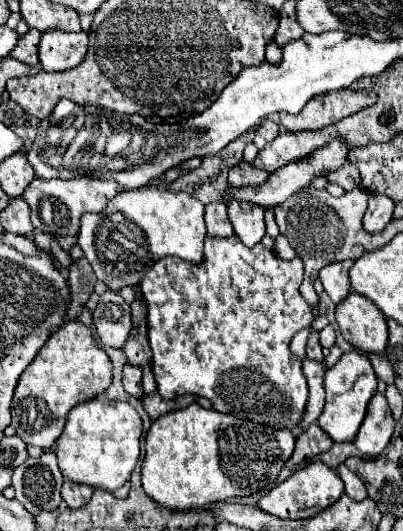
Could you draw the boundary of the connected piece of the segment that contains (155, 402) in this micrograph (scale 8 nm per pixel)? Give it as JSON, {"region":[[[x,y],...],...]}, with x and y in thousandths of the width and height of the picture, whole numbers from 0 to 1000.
{"region":[[[375,740],[375,744],[360,744],[355,748],[355,766],[360,766],[360,778],[385,793],[395,789],[400,782],[429,774],[429,770],[449,770],[469,759],[484,759],[489,751],[484,748],[454,748],[454,751],[429,751],[429,755],[409,755],[400,751],[395,740]]]}

